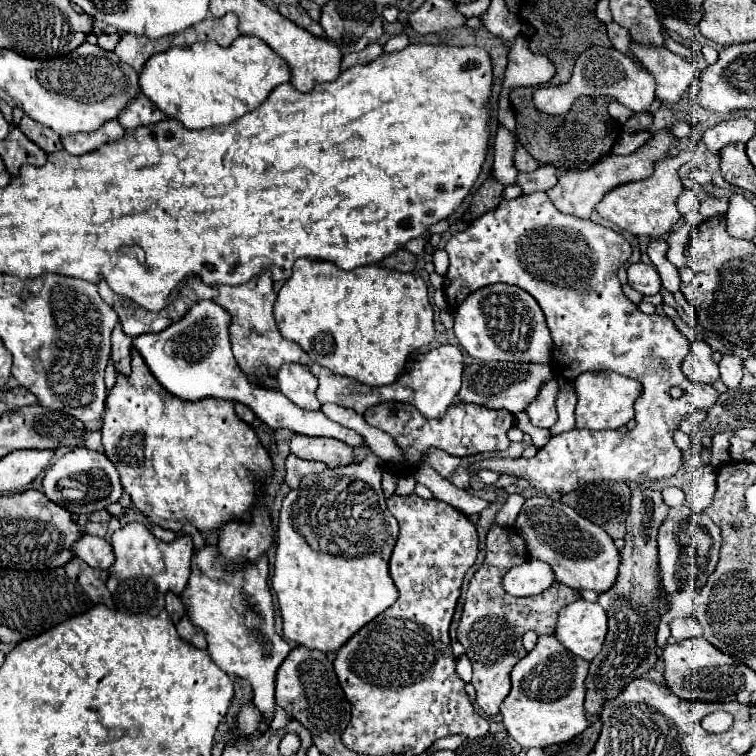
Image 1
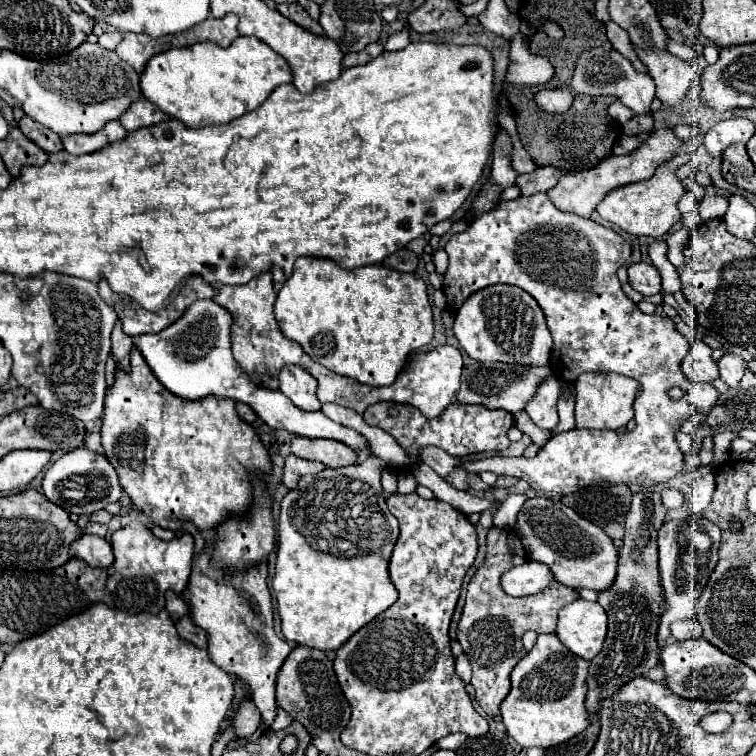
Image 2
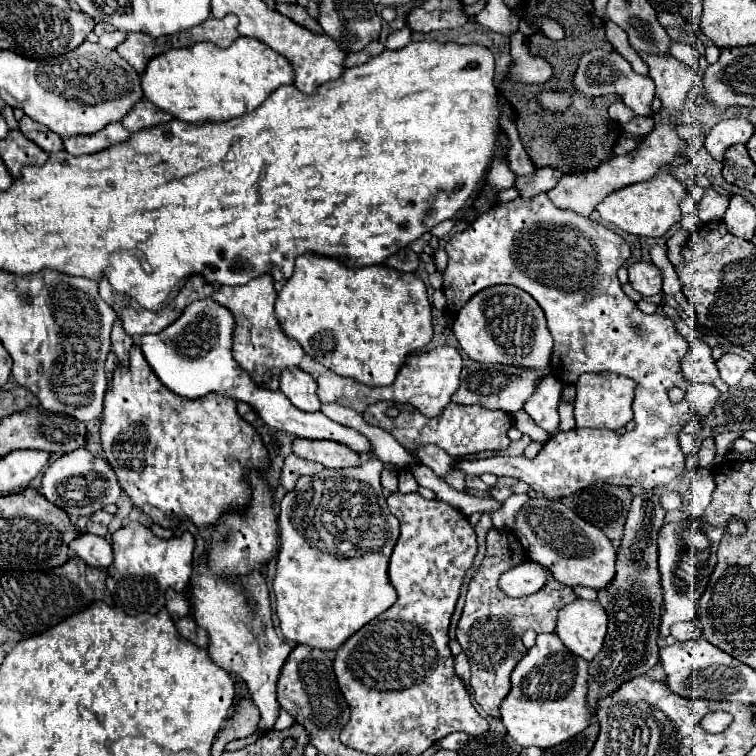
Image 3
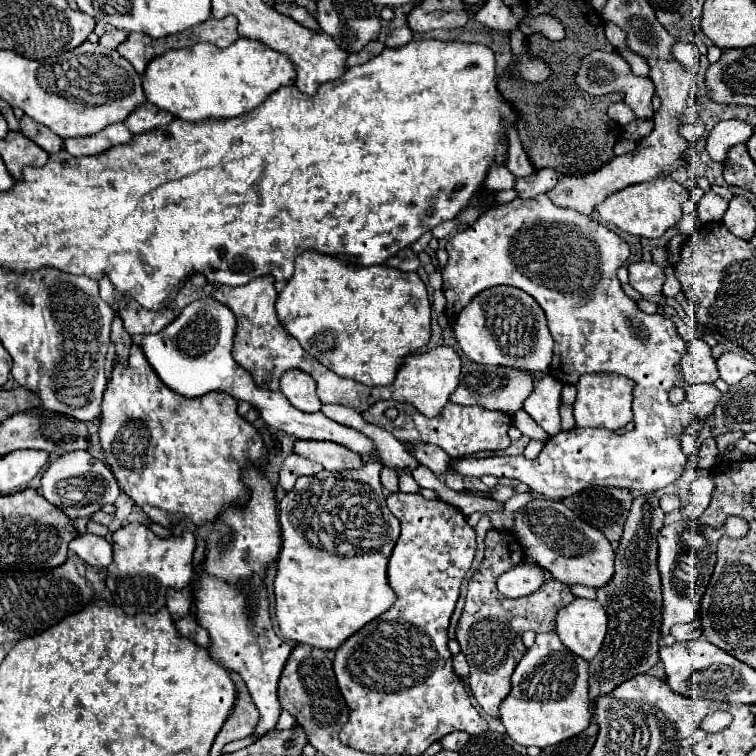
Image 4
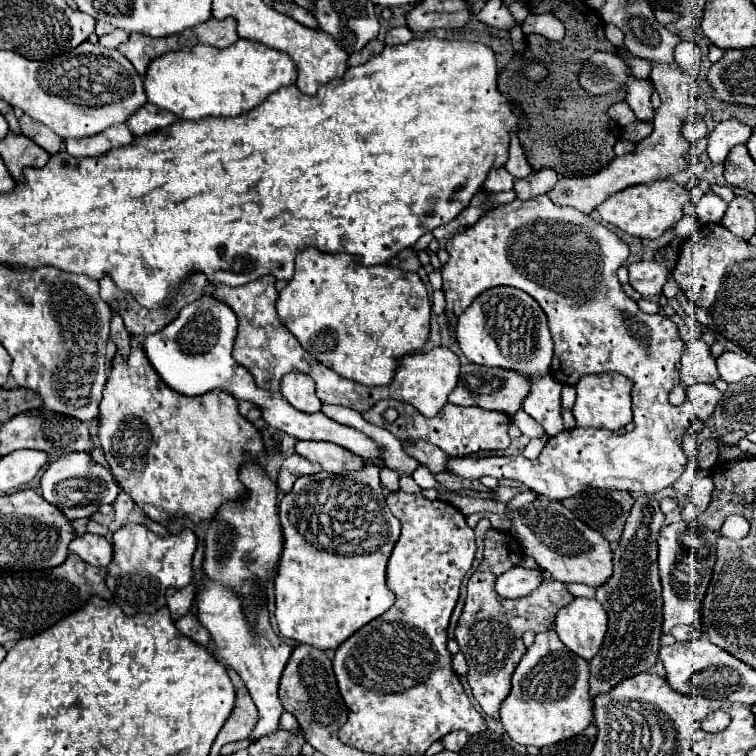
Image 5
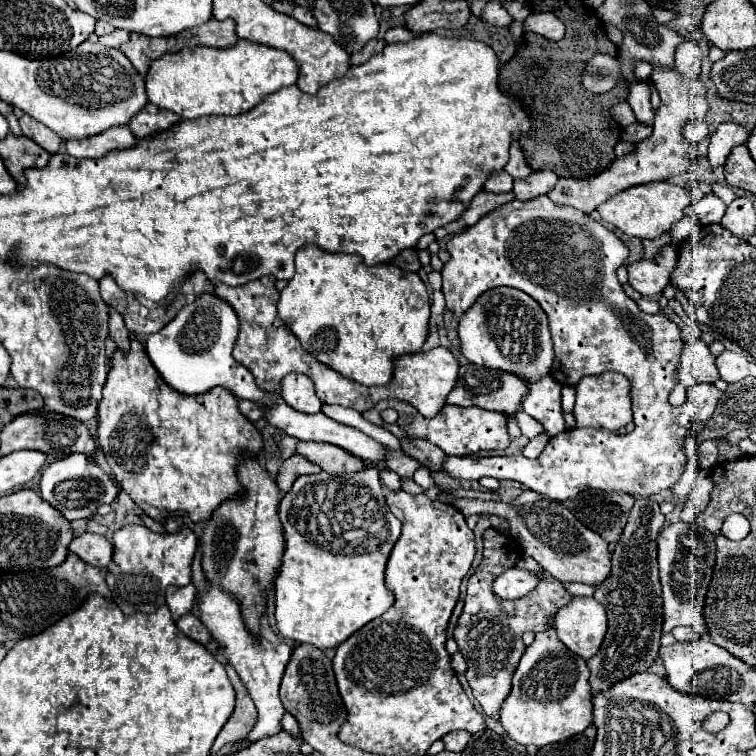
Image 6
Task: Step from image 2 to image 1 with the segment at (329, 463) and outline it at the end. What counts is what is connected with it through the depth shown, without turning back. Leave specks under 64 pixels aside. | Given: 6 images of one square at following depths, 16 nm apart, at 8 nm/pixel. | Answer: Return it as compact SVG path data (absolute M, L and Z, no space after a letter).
M292 436L290 450L298 458L324 462L328 468L348 466L356 460L352 448L348 444L340 444L340 440L332 438L310 438L310 436Z

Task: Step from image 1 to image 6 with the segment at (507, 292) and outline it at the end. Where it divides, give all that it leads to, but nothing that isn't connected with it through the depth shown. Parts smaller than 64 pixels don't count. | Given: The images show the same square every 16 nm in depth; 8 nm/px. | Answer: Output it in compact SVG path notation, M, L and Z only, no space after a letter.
M492 288L484 292L462 316L458 326L462 354L472 364L484 364L494 370L512 372L528 384L550 374L554 352L548 330L548 316L534 298L516 288Z

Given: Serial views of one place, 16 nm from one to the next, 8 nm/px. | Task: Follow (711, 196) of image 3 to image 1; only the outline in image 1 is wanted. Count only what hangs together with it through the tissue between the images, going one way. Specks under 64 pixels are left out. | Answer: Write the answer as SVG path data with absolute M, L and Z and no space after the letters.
M708 188L708 196L700 202L700 214L702 214L702 220L708 220L716 214L724 214L728 210L728 200L726 198L718 198L712 194L712 190Z

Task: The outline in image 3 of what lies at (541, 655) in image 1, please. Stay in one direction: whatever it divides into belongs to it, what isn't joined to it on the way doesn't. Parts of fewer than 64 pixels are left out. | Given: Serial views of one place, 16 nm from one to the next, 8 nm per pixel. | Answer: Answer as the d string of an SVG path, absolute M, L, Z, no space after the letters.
M556 632L538 634L536 644L524 654L524 658L516 664L512 672L512 690L500 706L500 718L502 724L506 726L508 736L524 748L528 746L548 748L580 734L584 728L588 728L592 718L592 712L588 712L588 662L568 652L568 648L564 648Z

